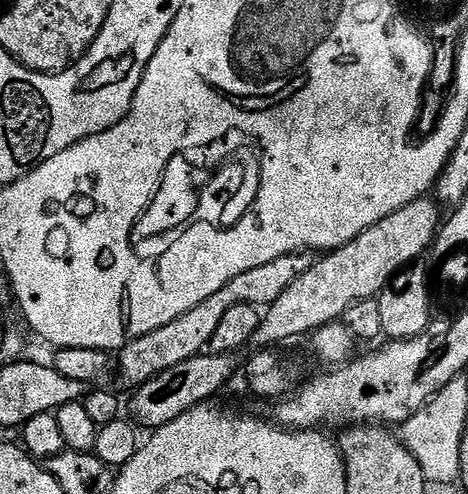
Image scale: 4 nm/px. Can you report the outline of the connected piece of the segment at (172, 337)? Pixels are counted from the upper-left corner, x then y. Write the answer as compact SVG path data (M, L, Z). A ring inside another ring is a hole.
M295 252L282 258L274 258L274 262L266 262L266 266L254 266L254 270L246 270L246 274L238 274L238 278L230 278L218 294L206 298L194 310L182 314L182 318L174 318L174 322L166 322L158 326L158 330L150 330L150 334L142 334L119 349L120 380L135 390L140 385L150 382L162 370L170 370L170 366L178 366L178 362L186 362L190 358L201 355L211 345L214 330L218 330L218 322L222 322L226 310L239 304L255 304L267 306L274 303L297 278L302 278L306 270L314 263L313 253Z

